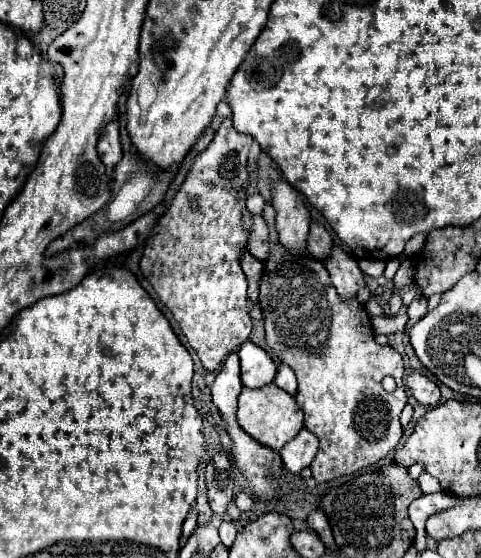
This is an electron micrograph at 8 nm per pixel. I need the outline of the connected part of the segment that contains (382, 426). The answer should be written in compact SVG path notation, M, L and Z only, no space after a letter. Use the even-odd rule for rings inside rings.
M272 204L264 208L264 220L270 228L272 238L272 252L270 258L264 262L264 274L260 282L260 298L258 304L264 312L266 320L266 342L270 350L288 364L296 378L298 378L298 394L296 402L304 410L304 426L320 440L320 450L310 464L312 476L316 482L328 482L340 478L344 474L352 474L366 466L378 464L384 460L400 442L402 426L400 426L400 412L408 402L406 386L402 382L404 376L404 362L402 356L392 346L380 346L374 340L372 324L368 312L360 306L356 298L350 302L340 300L336 288L330 284L328 272L322 262L314 260L310 254L296 258L280 246L276 236L276 210ZM392 376L396 380L396 390L386 392L382 388L382 378Z

